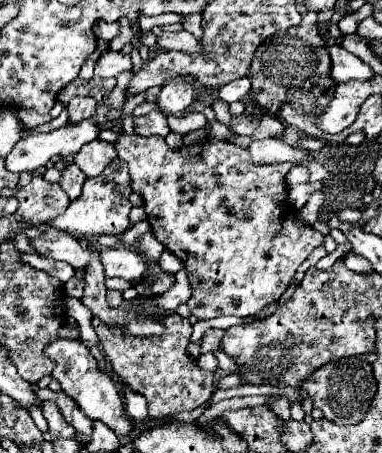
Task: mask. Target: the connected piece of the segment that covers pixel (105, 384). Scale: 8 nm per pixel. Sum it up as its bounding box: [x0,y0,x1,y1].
[43,337,131,435]

